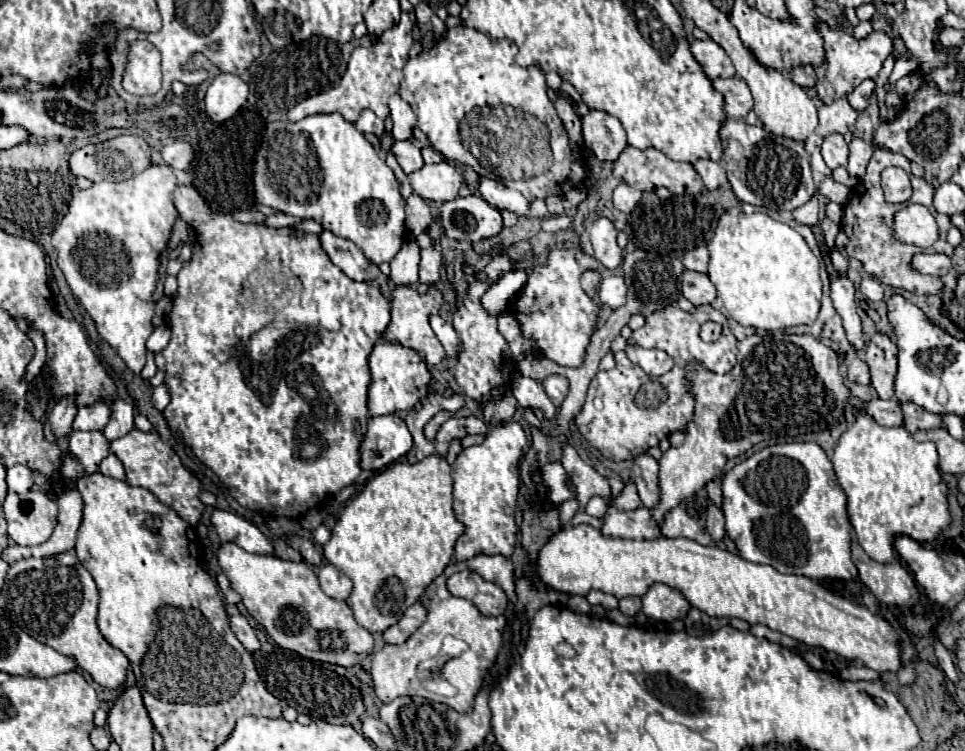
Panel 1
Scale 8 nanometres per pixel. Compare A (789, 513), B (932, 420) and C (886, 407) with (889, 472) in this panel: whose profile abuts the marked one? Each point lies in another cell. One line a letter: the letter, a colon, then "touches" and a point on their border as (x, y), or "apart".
A: touches (845, 495)
B: touches (907, 430)
C: touches (880, 423)

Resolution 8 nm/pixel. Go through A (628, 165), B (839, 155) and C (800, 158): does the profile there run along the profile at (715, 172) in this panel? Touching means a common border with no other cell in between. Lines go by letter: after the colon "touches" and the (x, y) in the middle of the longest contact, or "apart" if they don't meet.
A: touches (699, 176)
B: apart
C: touches (725, 173)

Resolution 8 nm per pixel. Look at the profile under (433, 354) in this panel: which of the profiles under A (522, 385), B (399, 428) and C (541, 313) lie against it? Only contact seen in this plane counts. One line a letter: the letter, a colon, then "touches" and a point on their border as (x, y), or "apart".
A: apart
B: apart
C: apart

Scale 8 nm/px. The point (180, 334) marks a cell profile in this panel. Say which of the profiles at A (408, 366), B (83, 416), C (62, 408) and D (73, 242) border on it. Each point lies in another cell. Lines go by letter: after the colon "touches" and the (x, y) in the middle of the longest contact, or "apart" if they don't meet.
A: touches (370, 377)
B: apart
C: apart
D: touches (173, 202)

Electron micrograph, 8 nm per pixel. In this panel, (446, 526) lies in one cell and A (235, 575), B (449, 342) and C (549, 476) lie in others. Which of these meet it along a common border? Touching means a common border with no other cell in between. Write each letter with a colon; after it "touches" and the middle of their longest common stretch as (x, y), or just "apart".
A: touches (357, 622)
B: apart
C: apart

